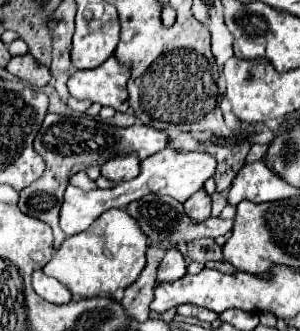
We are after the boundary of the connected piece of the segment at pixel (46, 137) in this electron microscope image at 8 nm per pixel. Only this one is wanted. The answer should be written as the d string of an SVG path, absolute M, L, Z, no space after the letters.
M47 114L35 138L35 150L47 162L47 170L43 178L35 180L19 194L19 208L23 214L49 224L55 234L55 248L59 248L59 244L65 240L65 234L59 228L59 210L61 210L67 182L75 172L85 170L87 166L101 166L109 158L115 158L119 154L135 154L139 160L143 160L155 152L161 152L163 148L167 148L167 144L169 144L167 134L147 124L133 124L129 128L119 128L119 126L93 120L89 116Z

